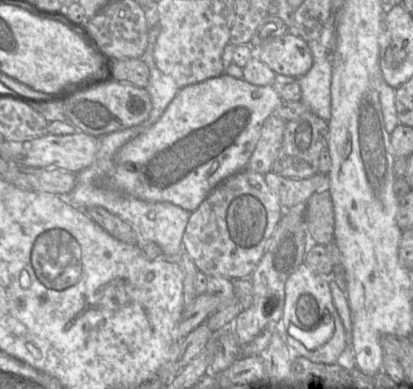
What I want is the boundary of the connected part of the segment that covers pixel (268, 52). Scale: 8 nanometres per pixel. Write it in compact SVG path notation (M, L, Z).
M293 31L255 50L255 55L276 74L299 78L313 65L308 43Z

